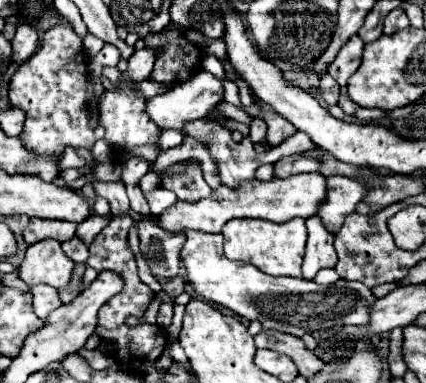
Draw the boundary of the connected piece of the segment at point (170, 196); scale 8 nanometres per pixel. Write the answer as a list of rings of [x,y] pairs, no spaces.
[[[162,187],[149,192],[145,195],[145,198],[153,215],[161,214],[164,210],[177,202],[175,193]]]

